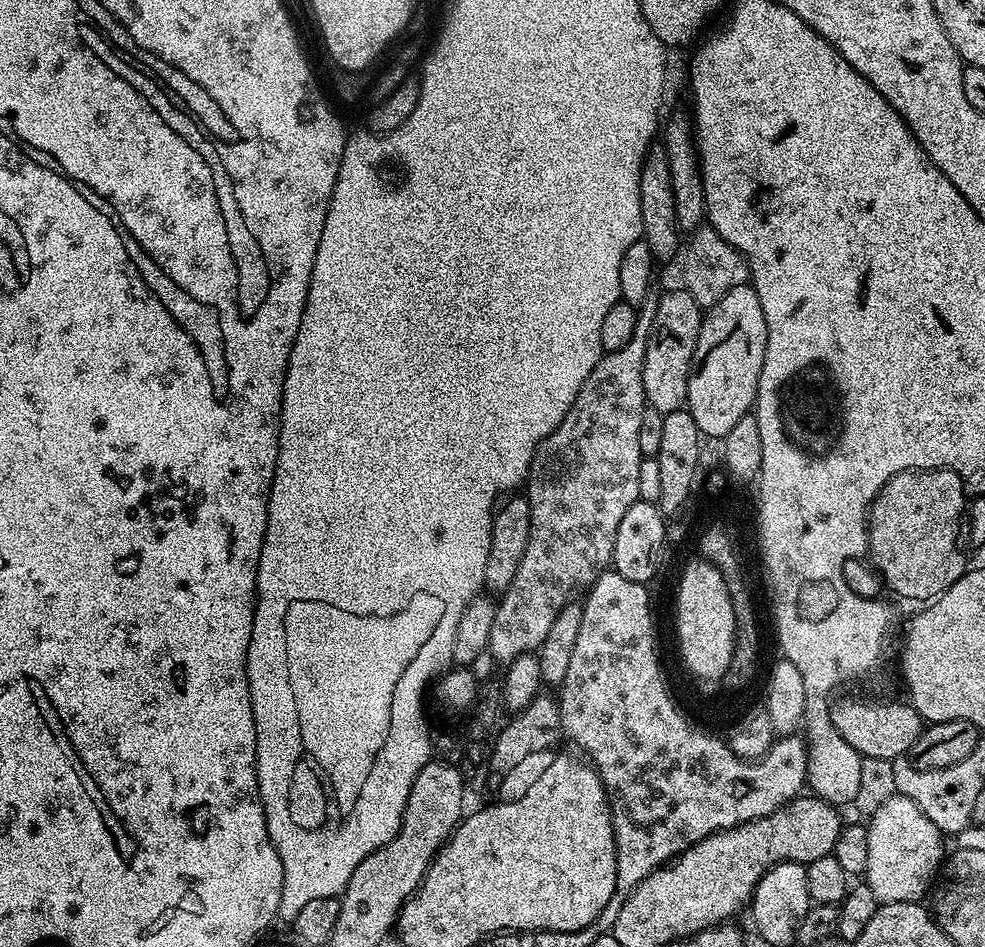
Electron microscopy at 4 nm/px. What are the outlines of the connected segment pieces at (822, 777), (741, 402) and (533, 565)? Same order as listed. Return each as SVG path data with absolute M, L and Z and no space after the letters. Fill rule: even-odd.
M834 682L828 683L828 688L823 688L822 691L815 693L809 688L805 688L805 709L803 711L804 723L802 732L805 743L808 746L808 762L807 762L807 783L809 789L821 800L836 808L852 803L858 796L862 782L864 780L864 764L863 757L854 749L846 740L842 738L830 718L830 706L833 694L837 691L837 684Z
M751 283L734 286L715 304L703 313L700 322L700 333L692 359L692 369L688 375L688 402L686 410L698 422L701 437L716 436L723 438L734 430L734 425L753 411L758 390L758 378L762 374L762 366L766 363L765 354L768 345L766 318L762 314L762 302L758 302L758 294Z
M649 294L638 306L634 334L626 346L613 352L605 352L590 370L574 406L562 418L560 425L536 447L536 456L528 467L526 495L530 506L530 542L526 542L526 554L514 582L499 597L494 614L494 626L490 629L488 651L497 662L518 658L524 652L536 652L542 638L550 631L558 610L569 603L571 592L587 589L611 565L614 538L626 510L640 499L638 494L638 466L641 462L638 446L638 430L642 426L642 410L646 406L642 386L642 366L646 358L646 340L658 299Z

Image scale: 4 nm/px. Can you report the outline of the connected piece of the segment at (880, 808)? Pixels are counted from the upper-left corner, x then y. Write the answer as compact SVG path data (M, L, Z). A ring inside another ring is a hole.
M892 794L885 804L880 804L876 808L876 813L872 816L872 821L867 821L868 837L870 838L870 858L866 858L866 866L868 867L866 873L866 882L870 886L870 890L874 890L874 898L880 901L881 904L897 904L898 902L906 902L911 904L921 899L920 895L927 893L933 887L934 881L937 879L938 873L942 867L942 861L945 859L946 852L940 849L940 839L942 833L938 826L934 826L934 822L930 822L930 818L926 818L922 814L922 810L918 810L918 806L914 806L914 802L910 802L910 798L899 794Z

